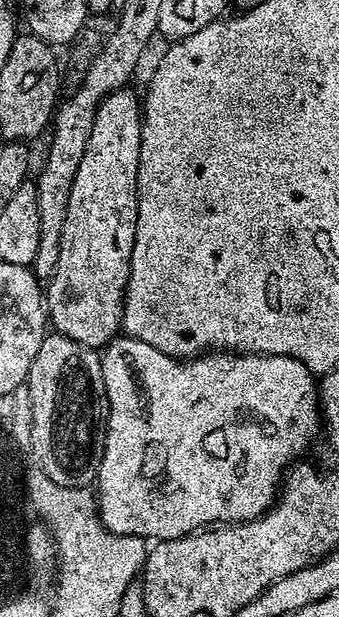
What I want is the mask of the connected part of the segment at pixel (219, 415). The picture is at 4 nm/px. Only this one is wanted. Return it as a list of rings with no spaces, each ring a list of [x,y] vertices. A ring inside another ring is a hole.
[[[114,337],[105,344],[100,352],[103,385],[109,402],[109,416],[105,426],[105,444],[103,457],[97,470],[95,494],[101,523],[116,535],[134,535],[146,541],[178,539],[191,535],[198,529],[210,525],[228,525],[245,523],[248,519],[257,519],[264,511],[274,506],[283,487],[283,476],[294,461],[300,460],[305,446],[312,441],[323,427],[319,410],[319,387],[313,372],[295,357],[286,355],[250,355],[248,353],[230,353],[224,349],[213,349],[188,361],[173,358],[159,353],[152,345],[138,339]]]

